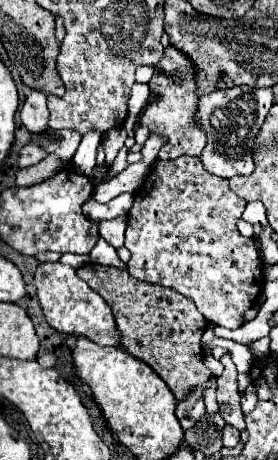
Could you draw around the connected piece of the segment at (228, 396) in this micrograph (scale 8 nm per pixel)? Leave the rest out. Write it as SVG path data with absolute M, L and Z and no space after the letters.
M226 353L222 359L224 365L224 373L218 377L218 405L220 405L220 413L224 417L224 421L232 427L236 427L238 431L244 431L244 415L240 409L240 393L238 393L238 371L236 365L232 361L232 355Z

